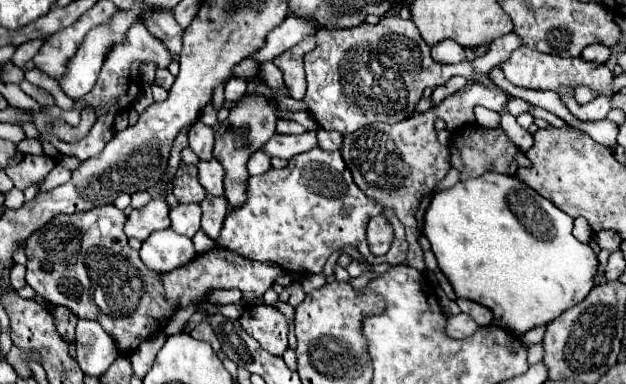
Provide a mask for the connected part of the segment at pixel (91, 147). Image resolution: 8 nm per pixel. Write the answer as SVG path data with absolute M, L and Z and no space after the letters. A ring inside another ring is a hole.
M137 21L129 27L129 31L125 33L125 41L123 43L117 43L105 57L105 63L103 63L103 69L101 69L101 75L99 75L99 81L95 83L95 87L83 95L81 99L75 99L73 101L73 107L69 111L65 109L59 109L57 105L49 105L49 107L43 107L43 111L29 111L31 119L33 119L33 125L37 127L37 131L41 133L41 137L45 141L49 141L59 153L63 155L71 155L71 157L77 157L79 161L87 161L95 155L99 155L105 145L111 141L115 129L113 129L113 123L115 123L115 115L123 109L127 109L141 93L141 83L139 83L139 67L143 63L155 63L159 69L165 69L169 67L177 57L169 55L169 49L161 43L161 39L155 39L153 35L149 35L147 27L143 21ZM85 105L93 105L97 109L97 123L93 125L93 129L89 131L89 135L77 143L63 143L61 139L57 139L51 131L49 131L49 121L53 119L65 119L67 123L71 125L77 125L79 121L79 111L85 107Z

